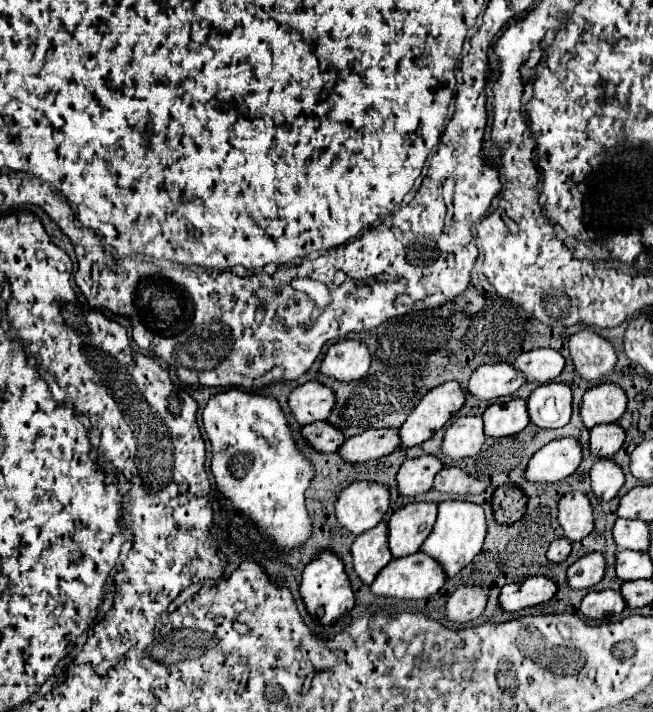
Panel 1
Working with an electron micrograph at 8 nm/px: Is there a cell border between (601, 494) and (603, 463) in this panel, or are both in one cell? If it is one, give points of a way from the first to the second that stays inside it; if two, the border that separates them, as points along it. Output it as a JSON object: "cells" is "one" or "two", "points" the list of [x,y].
{"cells":"one","points":[[600,479]]}

